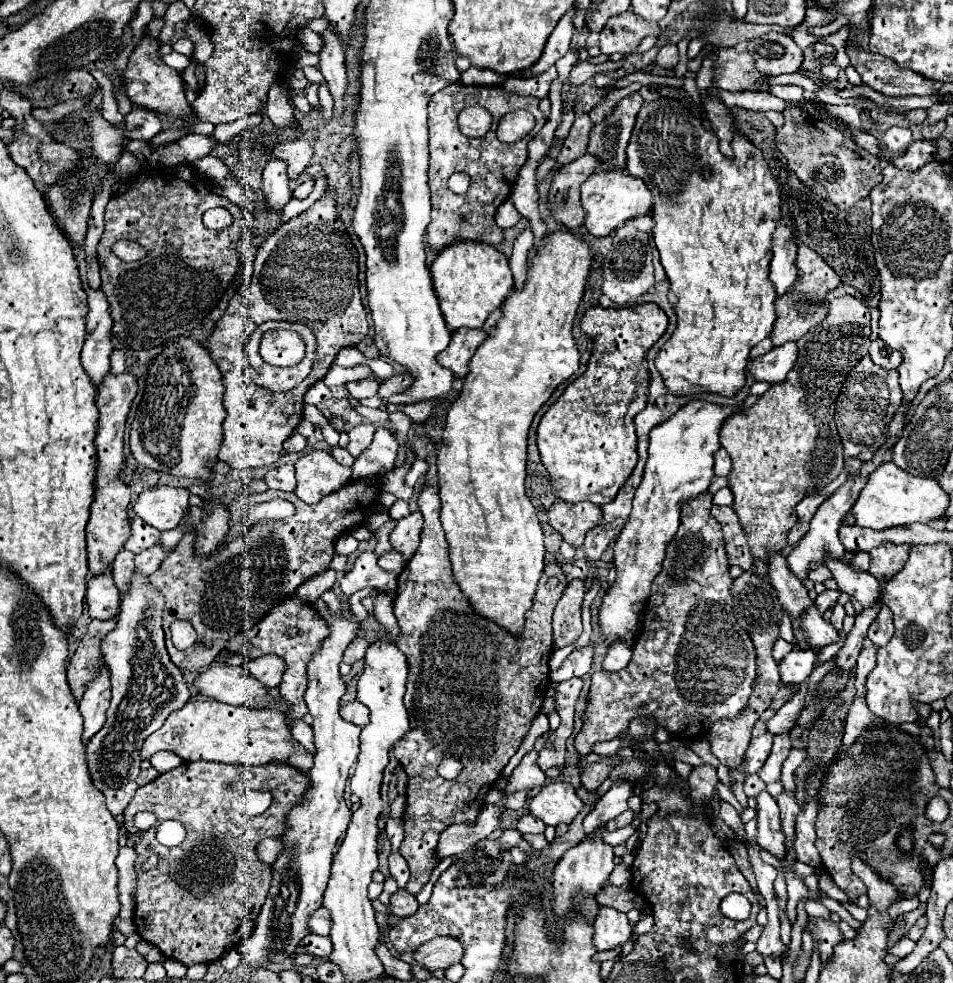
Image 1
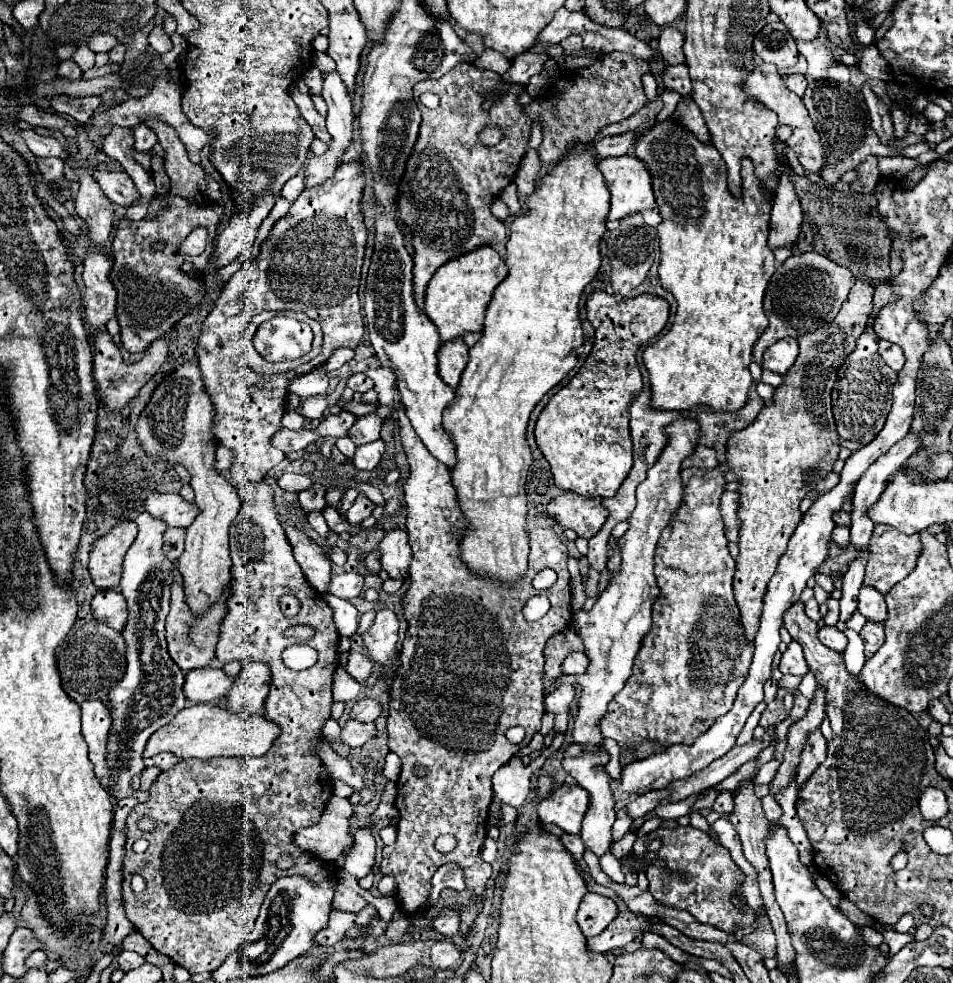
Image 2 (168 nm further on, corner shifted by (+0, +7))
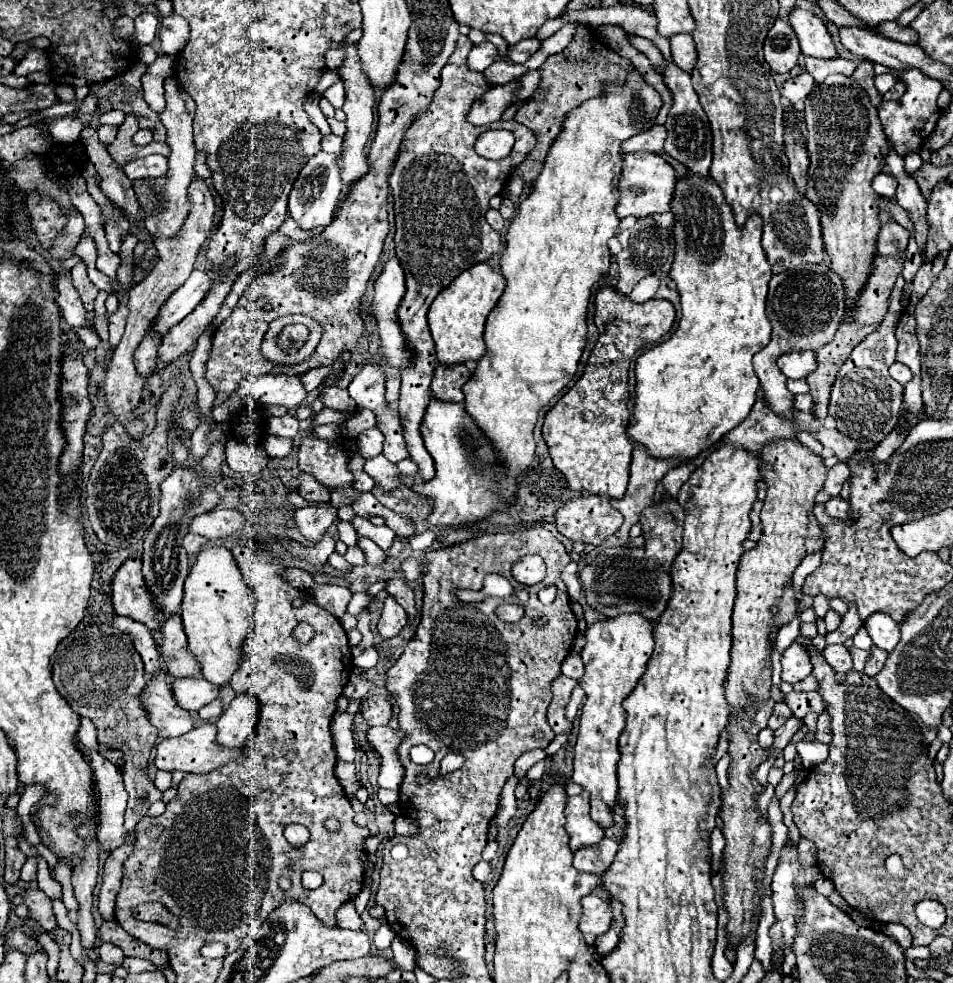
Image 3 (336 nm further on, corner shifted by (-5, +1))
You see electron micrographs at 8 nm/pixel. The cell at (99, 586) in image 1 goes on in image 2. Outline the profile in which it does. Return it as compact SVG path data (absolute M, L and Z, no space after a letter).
M97 589L91 599L91 609L99 623L105 623L117 631L121 631L127 621L127 601L117 589Z

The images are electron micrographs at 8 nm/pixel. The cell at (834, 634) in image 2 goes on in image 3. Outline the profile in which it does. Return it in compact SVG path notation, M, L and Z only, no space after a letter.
M830 645L830 647L826 647L824 649L824 657L826 657L826 661L828 661L828 665L834 669L834 671L838 671L838 673L848 673L848 671L852 671L852 657L850 657L850 653L846 651L846 647L844 645Z

